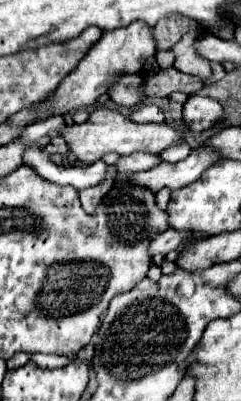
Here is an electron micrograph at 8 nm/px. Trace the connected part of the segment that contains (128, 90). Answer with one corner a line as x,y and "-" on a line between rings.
123,76
121,80
117,80
117,84
113,84
113,88
109,88
109,96
121,106
135,106
143,98
139,90
141,84
143,84
141,76

